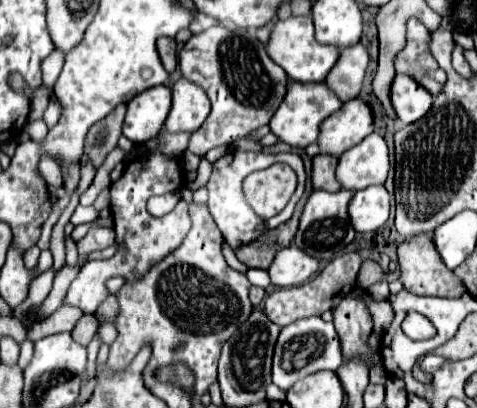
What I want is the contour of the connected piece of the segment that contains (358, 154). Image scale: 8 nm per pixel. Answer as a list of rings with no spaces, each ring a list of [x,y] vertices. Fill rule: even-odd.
[[[373,132],[357,146],[339,156],[337,176],[343,188],[363,190],[371,184],[383,184],[389,172],[389,150],[381,134]]]

